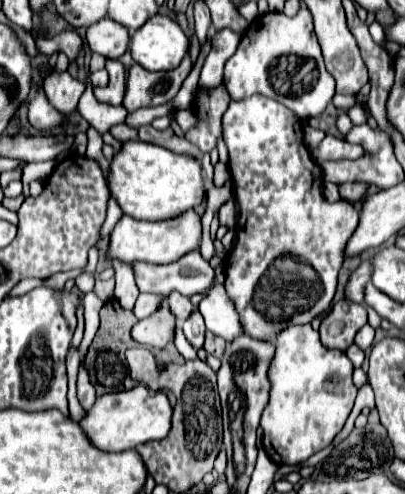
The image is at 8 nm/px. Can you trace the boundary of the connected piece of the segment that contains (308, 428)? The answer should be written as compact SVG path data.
M311 323L305 325L291 325L283 331L279 331L273 339L275 343L275 355L269 365L269 383L271 383L271 393L269 393L269 403L263 411L261 417L261 427L263 427L263 447L271 461L275 463L285 463L285 465L297 465L305 459L309 459L313 453L325 449L335 435L343 429L353 403L357 395L357 387L353 385L351 379L351 361L349 357L339 351L339 349L327 349L321 343L319 331L311 327Z

